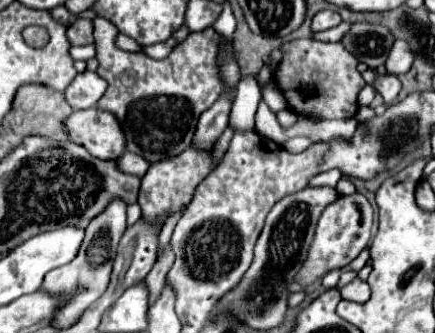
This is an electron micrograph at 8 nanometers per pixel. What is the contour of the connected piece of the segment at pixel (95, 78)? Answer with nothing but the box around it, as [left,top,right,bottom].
[64,69,108,109]

